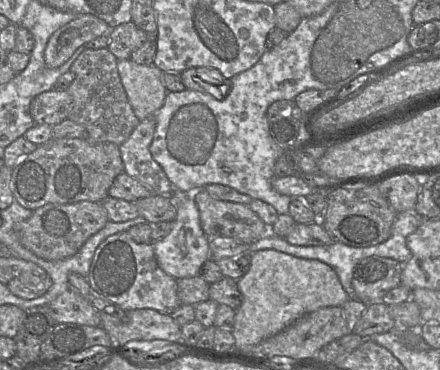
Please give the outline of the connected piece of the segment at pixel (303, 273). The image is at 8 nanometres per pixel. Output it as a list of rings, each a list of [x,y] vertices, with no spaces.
[[[273,249],[252,253],[249,269],[237,280],[237,287],[242,301],[235,312],[232,334],[235,348],[245,351],[311,312],[326,307],[342,307],[349,300],[338,275],[329,265]]]

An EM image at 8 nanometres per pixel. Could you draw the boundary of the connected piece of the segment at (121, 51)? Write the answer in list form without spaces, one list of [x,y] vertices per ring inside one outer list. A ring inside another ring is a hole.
[[[132,21],[111,29],[108,36],[107,48],[118,60],[130,59],[131,53],[147,39],[147,33]]]

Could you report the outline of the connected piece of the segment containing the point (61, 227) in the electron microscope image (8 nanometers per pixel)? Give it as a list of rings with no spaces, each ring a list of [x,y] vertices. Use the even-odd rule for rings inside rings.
[[[80,201],[70,204],[45,204],[25,221],[14,225],[21,244],[45,260],[62,260],[76,254],[85,241],[102,229],[109,221],[100,202]]]

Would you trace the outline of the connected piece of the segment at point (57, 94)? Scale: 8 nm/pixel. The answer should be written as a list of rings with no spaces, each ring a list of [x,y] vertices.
[[[52,89],[35,96],[30,103],[30,115],[36,125],[55,126],[68,118],[72,97],[67,90]]]

